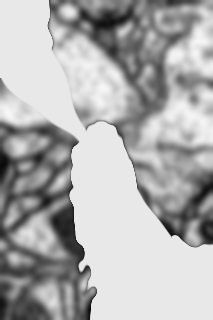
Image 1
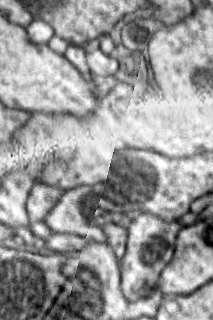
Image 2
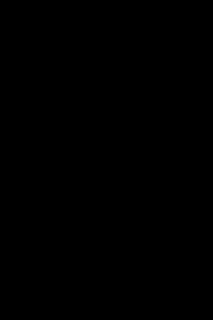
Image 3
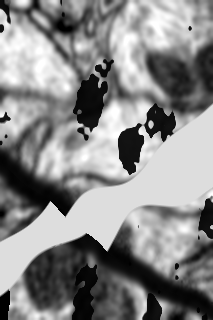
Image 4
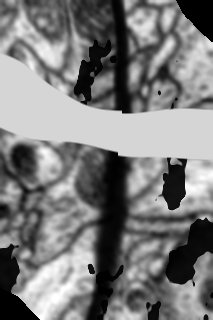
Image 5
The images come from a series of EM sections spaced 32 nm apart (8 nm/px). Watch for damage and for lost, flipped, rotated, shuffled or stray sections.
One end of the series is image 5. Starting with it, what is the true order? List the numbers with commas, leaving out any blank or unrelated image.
5, 2, 4, 1

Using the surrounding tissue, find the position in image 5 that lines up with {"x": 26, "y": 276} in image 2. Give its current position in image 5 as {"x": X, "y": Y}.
{"x": 108, "y": 29}

